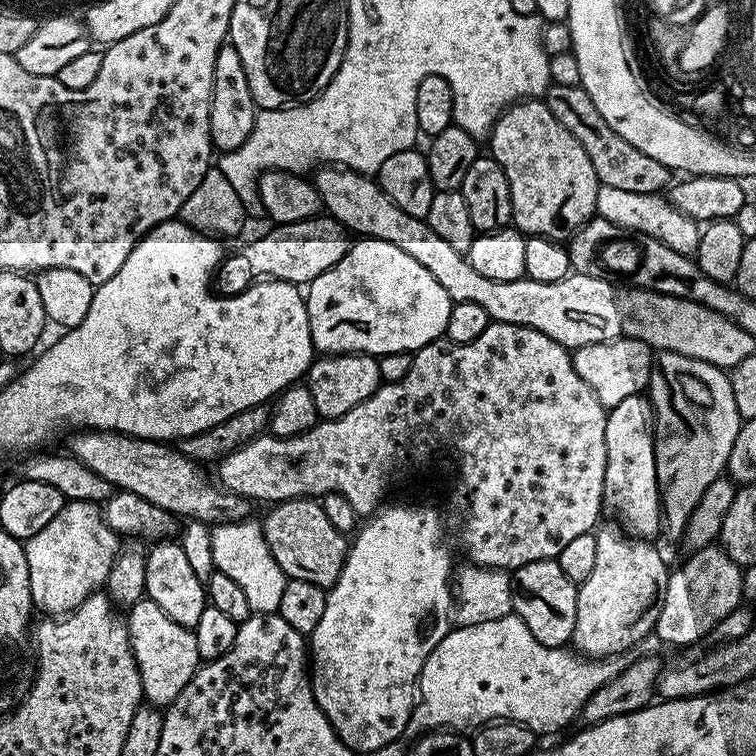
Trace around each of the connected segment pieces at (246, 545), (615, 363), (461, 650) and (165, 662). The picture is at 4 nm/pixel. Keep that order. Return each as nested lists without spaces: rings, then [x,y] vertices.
[[[237,518],[231,522],[220,522],[212,528],[212,549],[216,568],[222,574],[230,574],[238,587],[246,594],[253,613],[279,613],[282,602],[282,590],[288,585],[288,577],[274,562],[274,554],[270,554],[270,546],[266,546],[264,529],[252,520]]]
[[[624,336],[621,340],[607,340],[575,349],[572,352],[572,365],[578,370],[582,382],[586,382],[586,386],[598,394],[598,402],[602,402],[604,409],[611,410],[618,406],[618,402],[641,395],[647,389],[654,367],[654,352],[646,342]]]
[[[511,614],[496,621],[456,626],[447,632],[424,660],[418,700],[424,703],[424,720],[432,730],[475,730],[489,722],[512,720],[515,724],[525,724],[537,734],[560,732],[583,713],[594,690],[614,680],[621,669],[621,661],[616,658],[593,658],[564,646],[549,648],[547,644],[539,644],[526,624]]]
[[[137,600],[129,608],[132,609],[126,612],[128,645],[132,648],[140,671],[143,699],[152,706],[170,705],[174,698],[178,698],[178,694],[182,694],[182,690],[202,663],[197,652],[195,631],[178,626],[178,622],[166,618],[162,606],[158,606],[158,602],[153,600]]]

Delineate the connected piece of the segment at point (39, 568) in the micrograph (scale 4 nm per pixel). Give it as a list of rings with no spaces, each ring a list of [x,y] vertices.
[[[70,500],[65,503],[62,510],[58,510],[58,514],[54,514],[54,518],[50,518],[50,522],[46,522],[46,526],[42,526],[42,530],[38,530],[38,534],[34,534],[24,544],[24,553],[26,554],[26,566],[30,570],[30,594],[32,595],[33,605],[37,609],[41,608],[44,614],[67,614],[75,610],[87,596],[99,589],[101,585],[107,581],[110,570],[112,569],[112,561],[116,559],[116,553],[122,547],[122,540],[117,533],[111,532],[108,525],[105,524],[101,509],[97,507],[91,500]]]

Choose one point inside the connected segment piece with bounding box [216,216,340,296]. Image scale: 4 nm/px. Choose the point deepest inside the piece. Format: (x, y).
(296, 253)

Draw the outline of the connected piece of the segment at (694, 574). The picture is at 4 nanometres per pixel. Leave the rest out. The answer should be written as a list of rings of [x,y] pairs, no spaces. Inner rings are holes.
[[[720,546],[697,548],[681,568],[673,567],[660,601],[654,629],[655,639],[664,644],[692,644],[700,635],[711,633],[716,623],[742,604],[741,565],[728,557]]]

